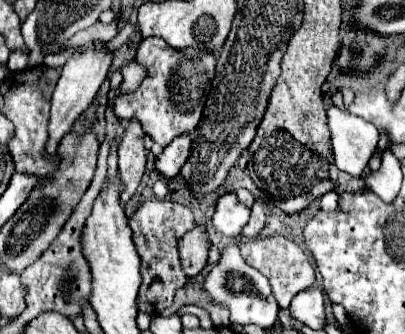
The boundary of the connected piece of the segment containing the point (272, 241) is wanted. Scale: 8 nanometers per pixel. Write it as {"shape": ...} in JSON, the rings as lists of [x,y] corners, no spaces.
{"shape":[[[270,236],[270,238],[254,238],[254,240],[242,240],[240,242],[240,252],[242,258],[254,266],[258,272],[262,272],[272,288],[272,294],[278,302],[278,306],[282,310],[286,310],[290,306],[290,300],[300,292],[300,290],[308,290],[314,286],[314,268],[312,262],[308,258],[308,254],[294,244],[288,238],[282,236]]]}

